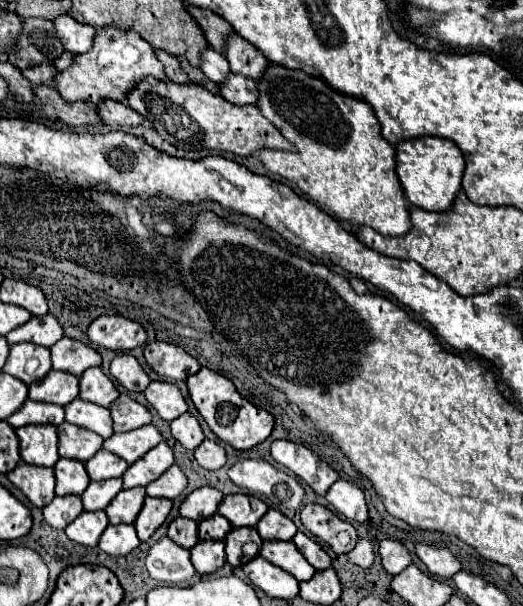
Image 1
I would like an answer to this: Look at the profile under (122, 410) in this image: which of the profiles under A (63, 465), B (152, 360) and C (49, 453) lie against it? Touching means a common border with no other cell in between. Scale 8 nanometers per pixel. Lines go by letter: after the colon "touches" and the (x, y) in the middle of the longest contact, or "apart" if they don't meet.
A: apart
B: apart
C: apart

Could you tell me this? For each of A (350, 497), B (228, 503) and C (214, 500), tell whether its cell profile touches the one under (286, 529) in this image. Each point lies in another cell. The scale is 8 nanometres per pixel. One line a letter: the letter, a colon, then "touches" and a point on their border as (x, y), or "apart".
A: apart
B: touches (260, 517)
C: apart

